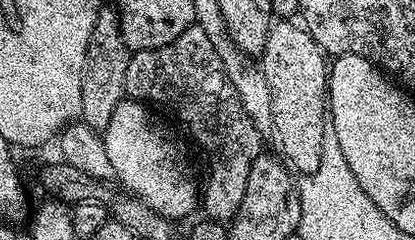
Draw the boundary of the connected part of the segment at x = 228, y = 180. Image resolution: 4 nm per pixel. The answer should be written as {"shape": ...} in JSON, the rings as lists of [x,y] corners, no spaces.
{"shape":[[[193,26],[182,30],[166,46],[132,52],[126,66],[124,91],[131,99],[169,108],[184,123],[185,130],[208,159],[208,177],[202,180],[203,215],[209,220],[230,222],[246,192],[250,166],[254,166],[254,158],[262,155],[262,134],[250,122],[250,114],[242,110],[242,102],[206,30]]]}

